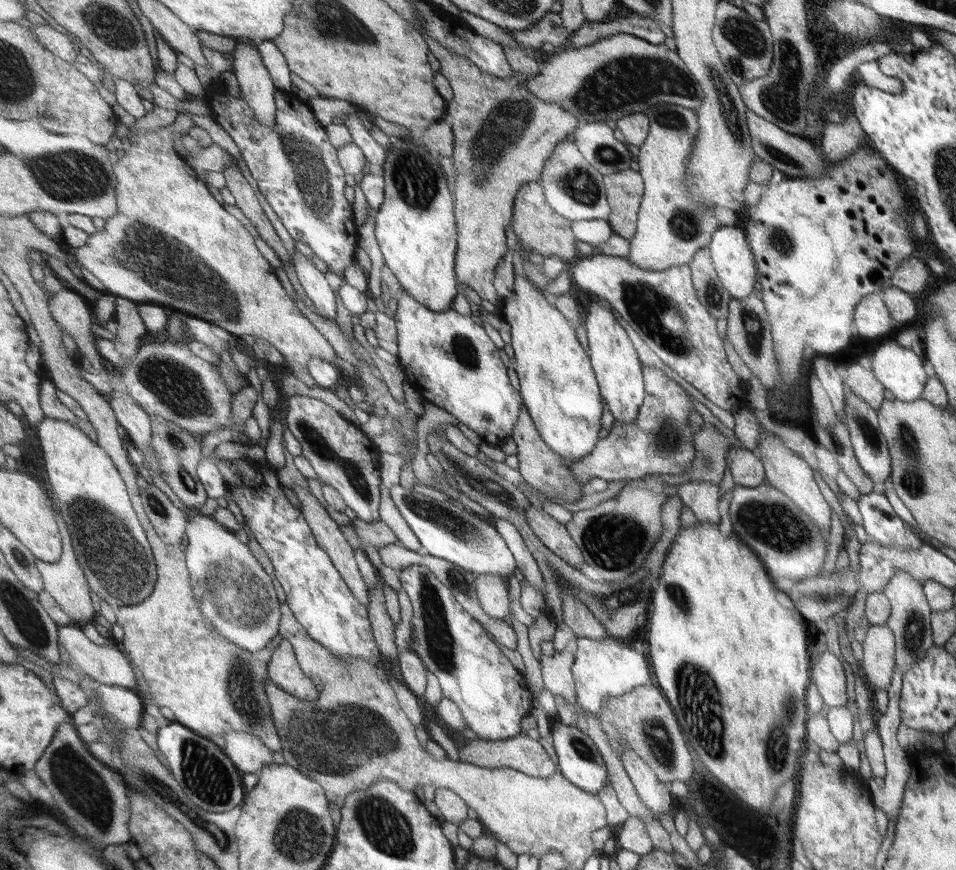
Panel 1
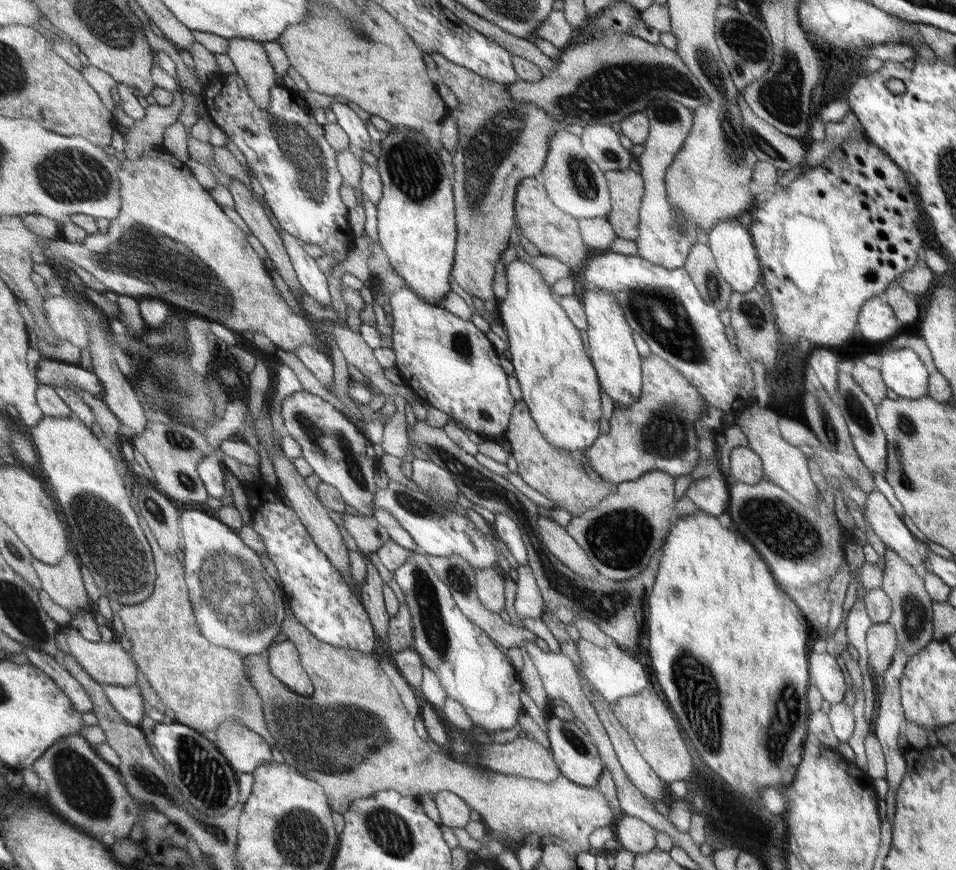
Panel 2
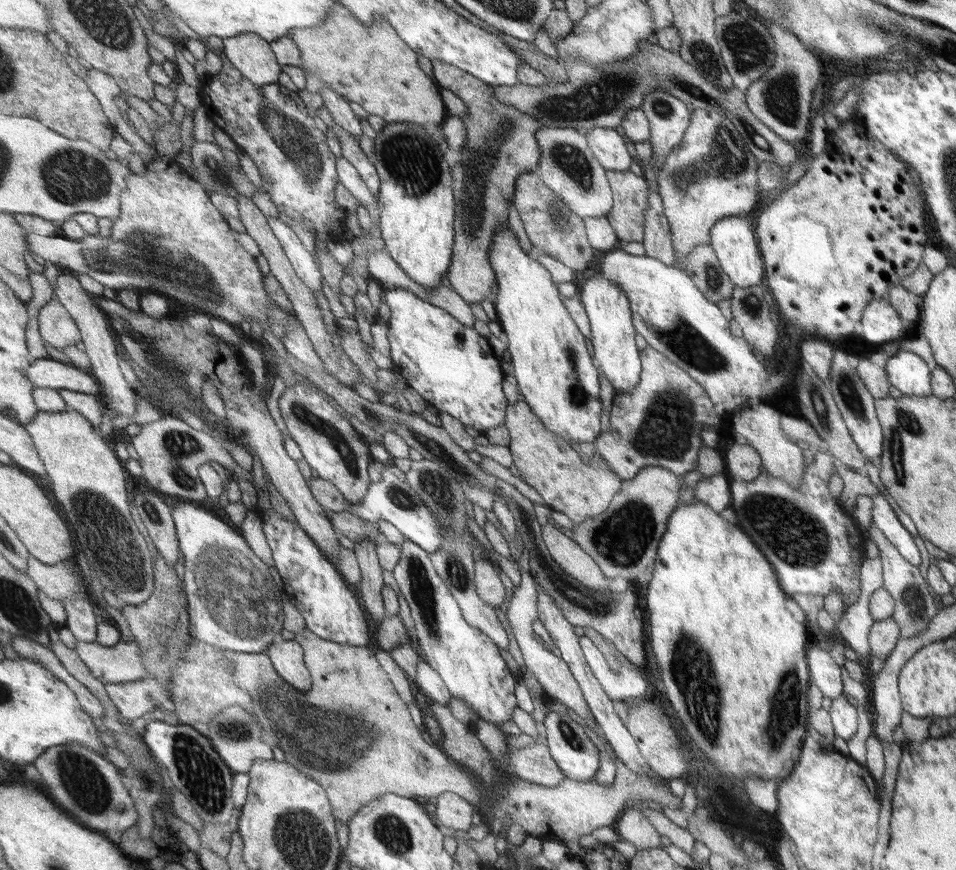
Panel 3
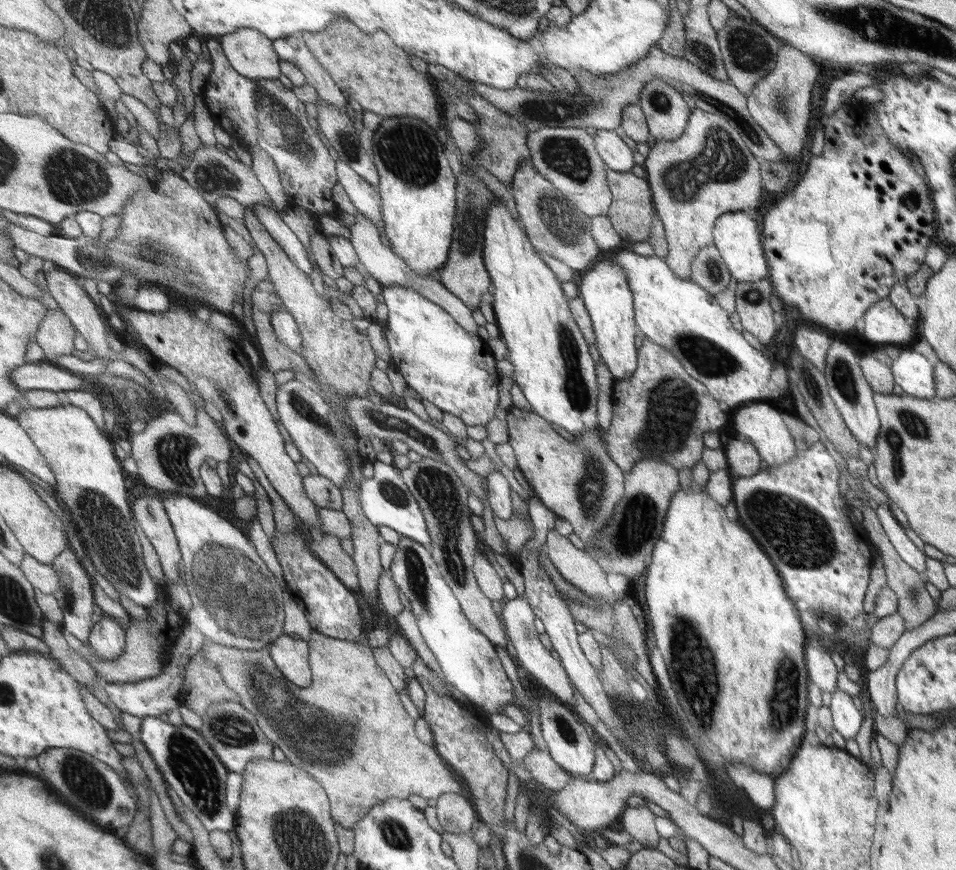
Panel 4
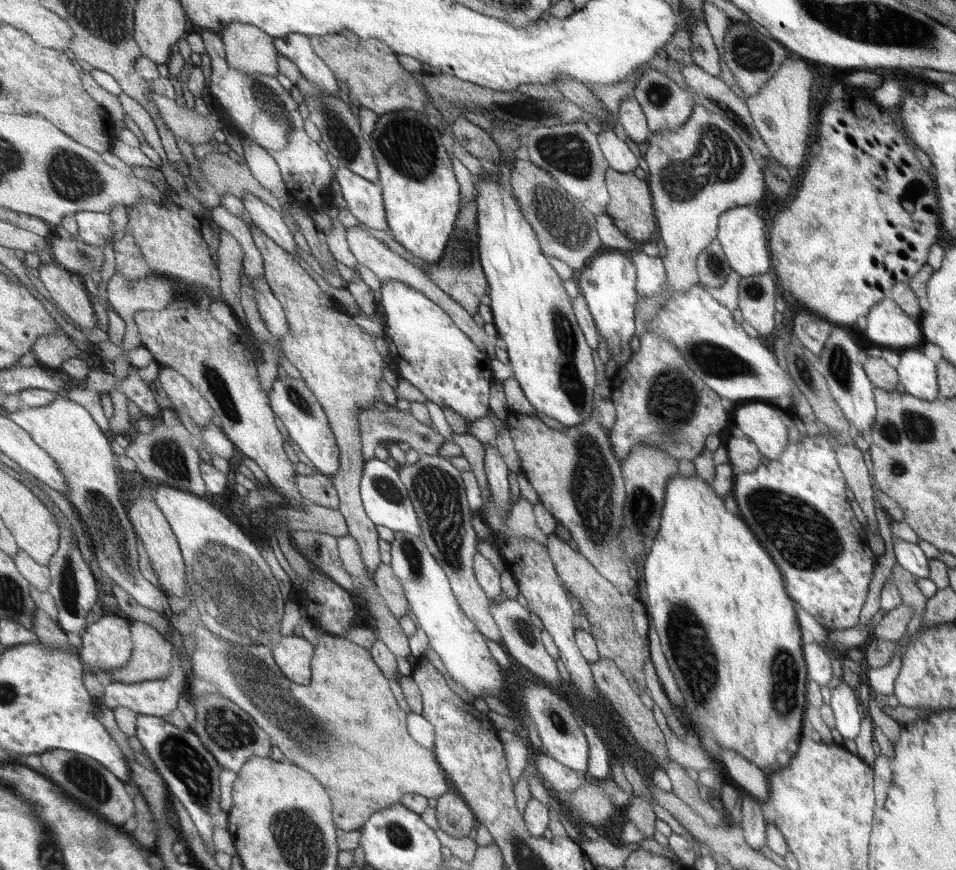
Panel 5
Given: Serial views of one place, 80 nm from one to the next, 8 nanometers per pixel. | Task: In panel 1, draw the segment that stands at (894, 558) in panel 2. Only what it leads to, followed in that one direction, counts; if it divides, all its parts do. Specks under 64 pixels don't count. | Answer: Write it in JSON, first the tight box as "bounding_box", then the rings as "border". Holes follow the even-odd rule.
{"bounding_box":[882,570,932,674],"border":[[[898,570],[889,578],[882,593],[890,604],[890,616],[884,624],[895,635],[895,666],[902,670],[901,674],[905,674],[904,670],[911,664],[915,664],[915,661],[918,661],[932,645],[930,627],[930,612],[932,610],[923,594],[922,584],[902,570]]]}

